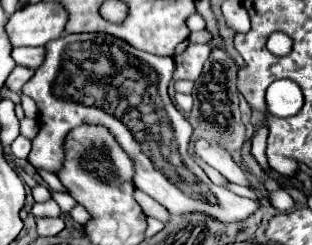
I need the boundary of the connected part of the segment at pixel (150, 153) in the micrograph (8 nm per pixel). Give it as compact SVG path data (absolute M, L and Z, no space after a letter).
M65 34L45 46L45 62L35 70L33 78L23 86L23 94L31 96L39 110L39 134L33 138L33 148L29 154L29 164L35 170L47 170L57 174L65 160L65 138L67 134L83 124L105 126L119 146L127 152L133 162L133 186L153 200L163 204L171 214L185 212L205 212L221 222L243 222L249 214L259 208L257 200L241 198L221 186L215 186L203 168L189 154L191 124L173 106L167 88L175 70L173 58L159 58L143 50L133 48L129 42L109 36L109 34Z

